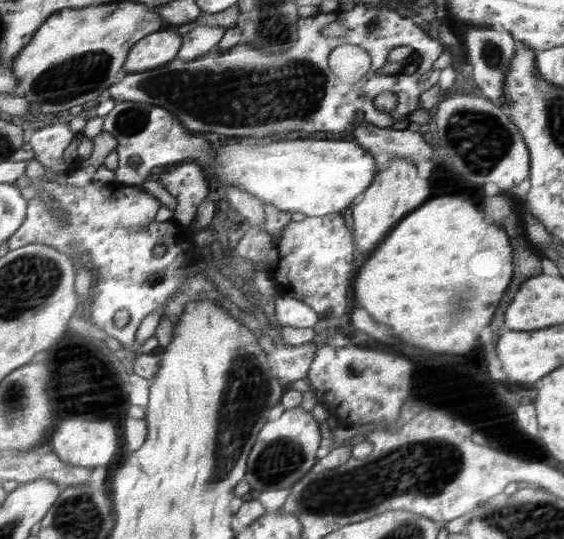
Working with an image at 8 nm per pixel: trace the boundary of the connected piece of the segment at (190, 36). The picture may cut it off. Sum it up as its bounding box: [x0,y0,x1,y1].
[178,24,226,61]

